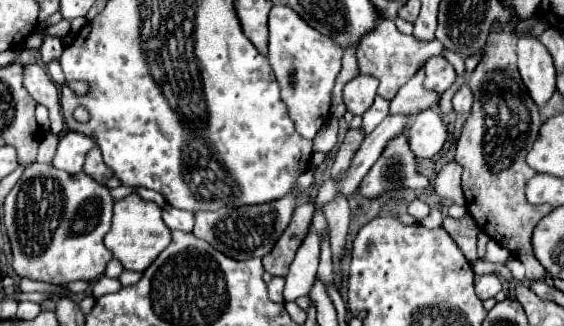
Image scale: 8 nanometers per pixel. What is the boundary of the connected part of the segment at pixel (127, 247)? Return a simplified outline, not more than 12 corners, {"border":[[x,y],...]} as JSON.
{"border":[[131,193],[115,203],[105,245],[145,271],[169,243],[161,207]]}

